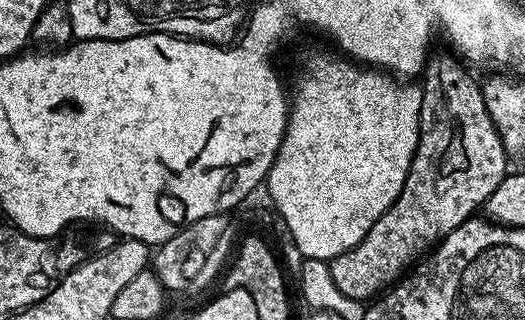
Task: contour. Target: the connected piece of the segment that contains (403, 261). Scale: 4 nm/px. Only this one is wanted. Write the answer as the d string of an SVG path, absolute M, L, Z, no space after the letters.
M437 54L431 55L426 61L424 69L424 77L426 81L420 84L422 90L422 101L420 102L420 114L418 115L418 148L414 152L414 160L410 163L410 173L408 178L404 182L402 187L402 193L398 195L398 203L393 204L389 210L381 216L376 223L372 226L372 230L368 230L368 234L364 237L356 247L352 250L348 250L344 254L340 254L336 259L329 261L330 270L332 274L332 280L334 280L338 290L342 294L346 295L349 299L356 299L363 302L370 302L375 299L379 294L385 293L387 289L398 283L403 279L415 267L416 262L421 261L423 257L427 255L435 246L442 243L448 234L452 234L452 230L456 230L463 222L471 219L475 215L474 212L485 205L486 200L496 190L496 186L500 186L500 182L507 176L508 157L504 146L502 145L502 139L500 134L496 130L496 126L490 121L490 115L486 113L485 107L482 103L482 90L481 87L465 72L467 69L460 63L459 57L454 54L450 56L437 56Z

